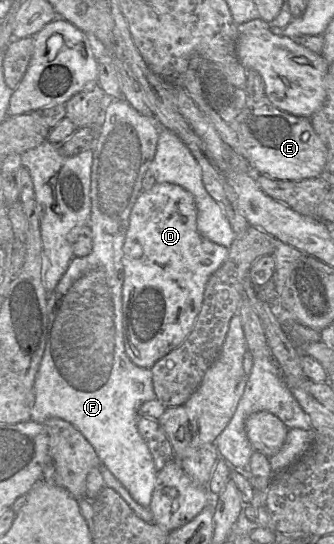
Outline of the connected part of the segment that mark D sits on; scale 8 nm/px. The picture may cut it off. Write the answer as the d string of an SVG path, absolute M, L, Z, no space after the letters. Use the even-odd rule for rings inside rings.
M155 183L135 201L123 244L122 285L125 352L137 366L151 368L191 332L209 277L225 262L229 248L203 237L197 229L192 194L172 183Z

